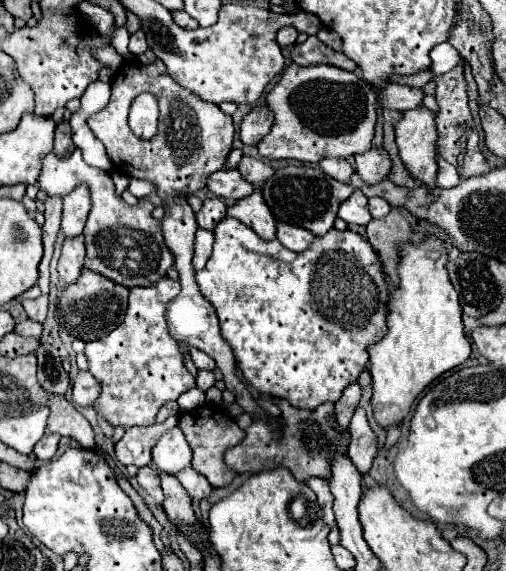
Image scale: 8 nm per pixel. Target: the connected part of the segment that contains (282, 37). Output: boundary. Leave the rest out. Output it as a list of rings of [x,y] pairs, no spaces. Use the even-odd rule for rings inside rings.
[[[282,28],[280,32],[278,32],[278,46],[280,48],[288,48],[288,46],[294,46],[296,44],[296,38],[298,38],[298,32],[296,32],[296,28]]]

